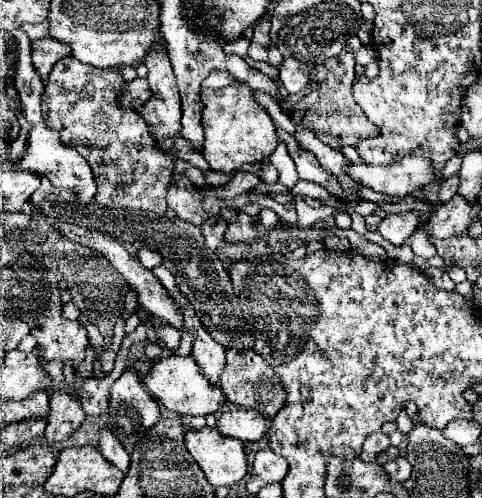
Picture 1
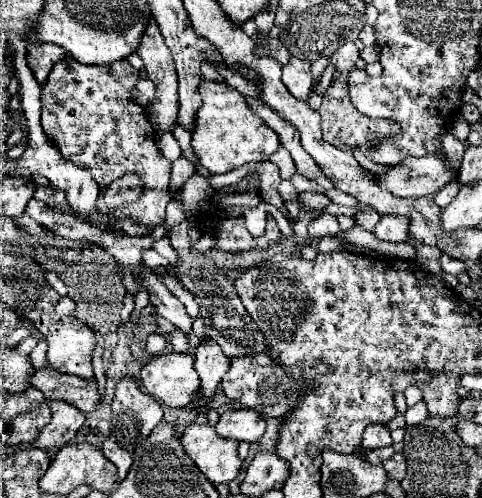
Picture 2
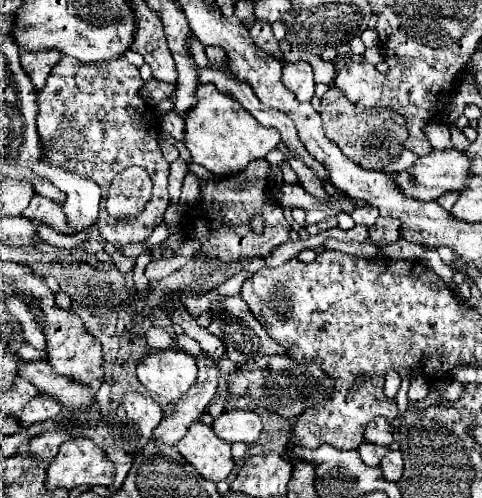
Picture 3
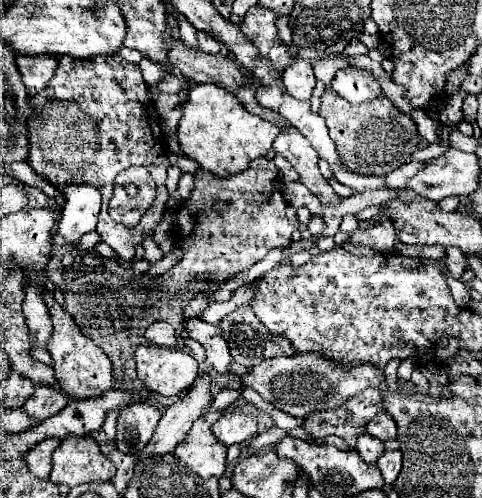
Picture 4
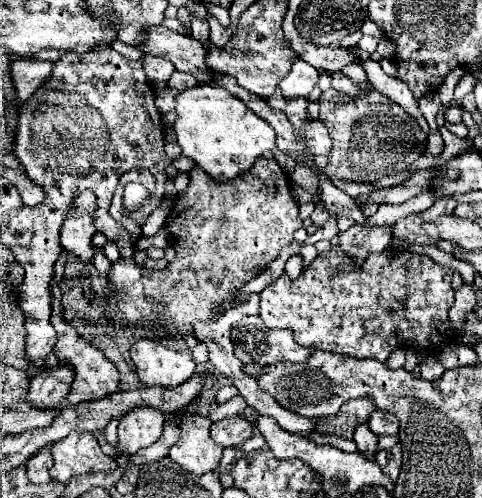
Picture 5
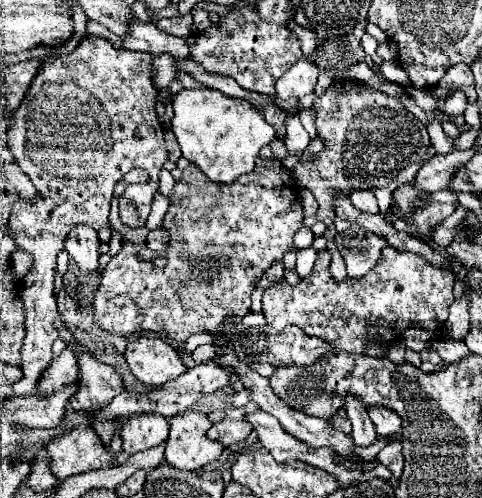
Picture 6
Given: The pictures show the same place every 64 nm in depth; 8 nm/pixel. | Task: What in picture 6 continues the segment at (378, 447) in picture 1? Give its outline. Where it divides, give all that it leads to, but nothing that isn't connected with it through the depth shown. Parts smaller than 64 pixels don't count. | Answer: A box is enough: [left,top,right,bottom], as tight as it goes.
[368,406,402,436]

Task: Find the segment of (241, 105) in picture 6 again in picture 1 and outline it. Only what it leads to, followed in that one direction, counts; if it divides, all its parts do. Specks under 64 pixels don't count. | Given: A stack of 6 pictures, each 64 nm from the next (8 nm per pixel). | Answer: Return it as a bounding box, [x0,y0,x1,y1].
[200,86,276,174]

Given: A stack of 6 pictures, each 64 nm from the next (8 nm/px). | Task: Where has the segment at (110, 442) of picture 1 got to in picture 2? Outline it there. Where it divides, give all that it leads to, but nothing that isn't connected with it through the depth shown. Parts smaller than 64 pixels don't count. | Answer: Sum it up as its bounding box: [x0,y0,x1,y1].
[102,440,132,482]

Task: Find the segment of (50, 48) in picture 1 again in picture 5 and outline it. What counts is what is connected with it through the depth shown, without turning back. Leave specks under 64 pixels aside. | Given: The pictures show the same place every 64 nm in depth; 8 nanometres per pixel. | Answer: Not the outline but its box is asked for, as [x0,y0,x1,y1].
[10,58,52,104]

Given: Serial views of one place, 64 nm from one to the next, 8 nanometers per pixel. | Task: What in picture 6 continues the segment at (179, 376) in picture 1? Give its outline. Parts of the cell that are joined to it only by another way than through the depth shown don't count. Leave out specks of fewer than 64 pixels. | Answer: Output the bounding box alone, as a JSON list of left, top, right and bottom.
[124,336,188,386]

